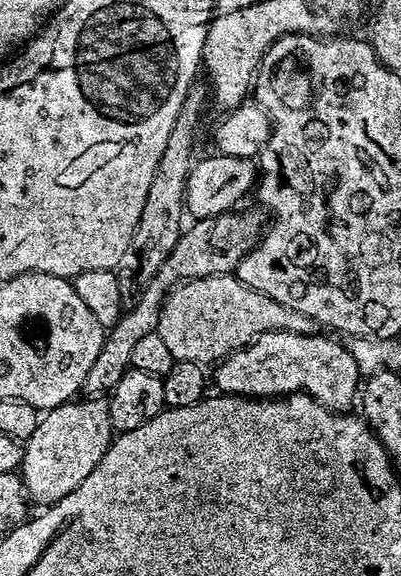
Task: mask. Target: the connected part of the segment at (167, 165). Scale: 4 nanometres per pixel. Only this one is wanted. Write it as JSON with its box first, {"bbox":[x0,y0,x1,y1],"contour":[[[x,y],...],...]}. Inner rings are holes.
{"bbox":[117,86,209,311],"contour":[[[198,86],[188,90],[181,112],[173,124],[173,132],[169,132],[169,144],[165,144],[165,152],[161,152],[161,160],[157,160],[153,181],[149,184],[149,196],[145,196],[145,208],[141,208],[141,220],[137,220],[133,240],[129,240],[129,248],[125,256],[121,256],[117,267],[124,311],[134,310],[147,285],[157,276],[161,264],[165,264],[169,252],[173,252],[185,226],[185,222],[182,222],[182,218],[185,218],[183,193],[193,165],[191,152],[195,142],[195,126],[203,108],[203,97],[206,99],[209,94],[205,86]]]}

